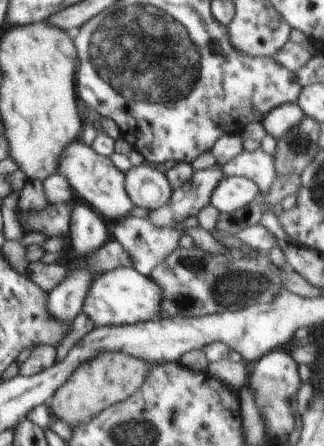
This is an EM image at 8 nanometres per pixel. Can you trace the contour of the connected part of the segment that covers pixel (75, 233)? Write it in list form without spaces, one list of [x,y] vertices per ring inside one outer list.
[[[72,204],[72,218],[70,218],[70,244],[80,256],[90,256],[92,252],[100,250],[108,241],[108,228],[105,220],[94,211],[88,204]]]

